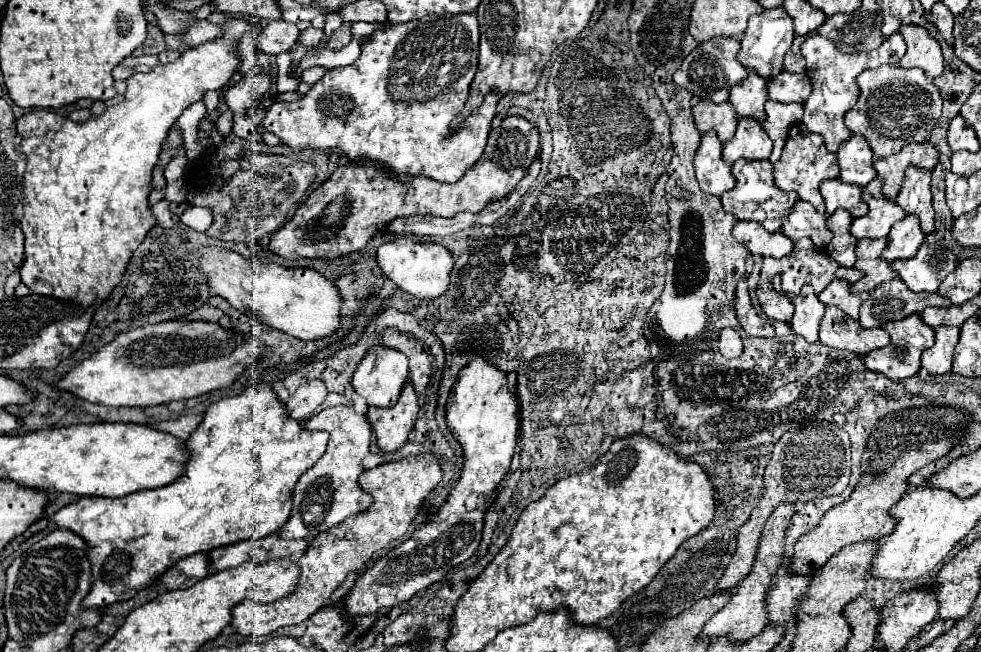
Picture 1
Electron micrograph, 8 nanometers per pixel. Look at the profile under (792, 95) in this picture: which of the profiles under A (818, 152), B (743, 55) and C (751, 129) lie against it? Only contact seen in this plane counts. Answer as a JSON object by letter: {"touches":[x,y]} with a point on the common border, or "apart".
{"A":"apart","B":{"touches":[775,75]},"C":"apart"}

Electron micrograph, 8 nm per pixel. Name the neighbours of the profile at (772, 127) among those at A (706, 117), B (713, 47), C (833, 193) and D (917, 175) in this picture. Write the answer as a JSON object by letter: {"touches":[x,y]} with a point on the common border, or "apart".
{"A":"apart","B":"apart","C":"apart","D":"apart"}

